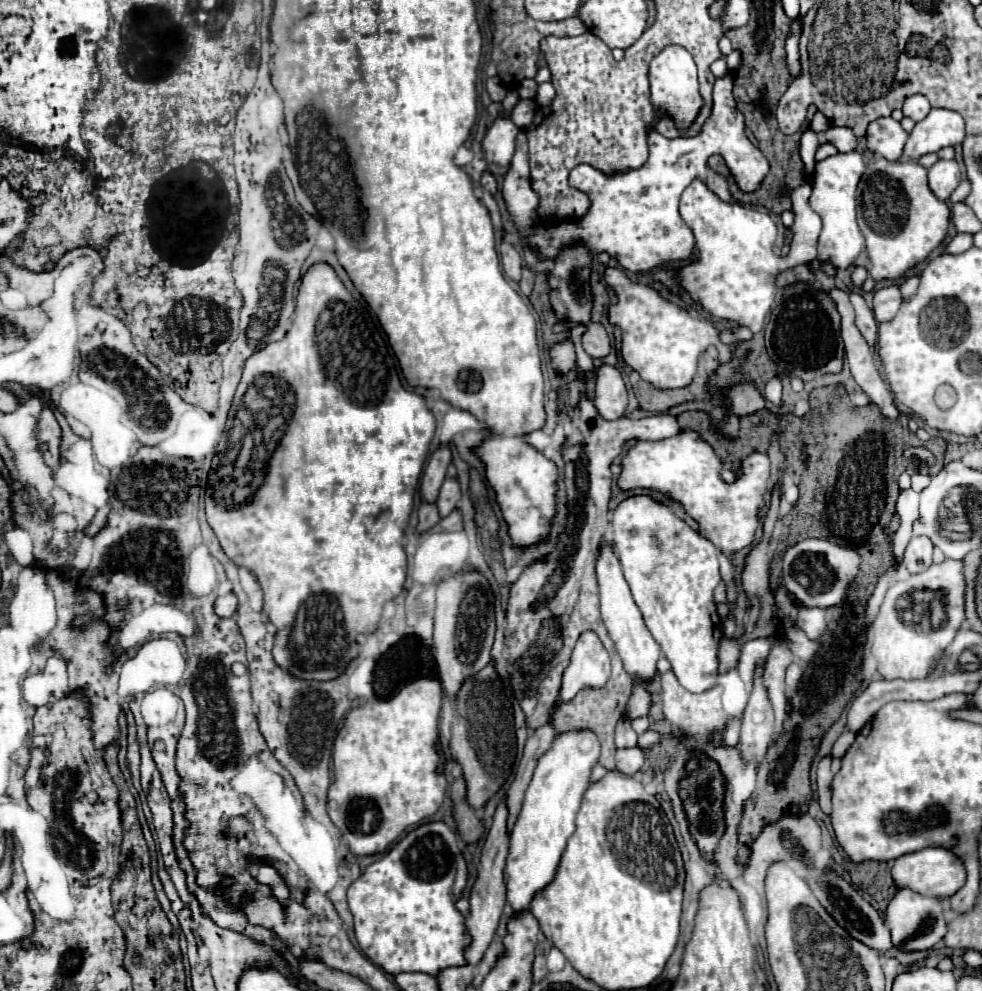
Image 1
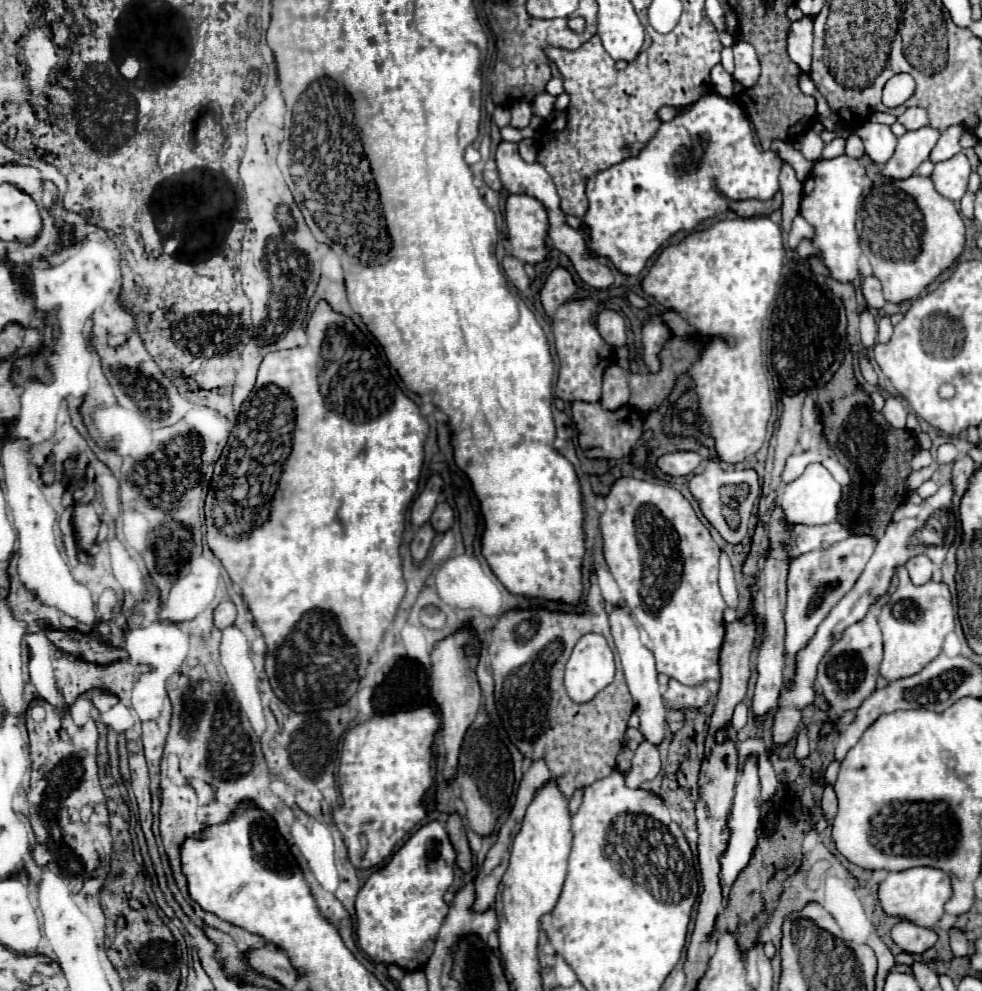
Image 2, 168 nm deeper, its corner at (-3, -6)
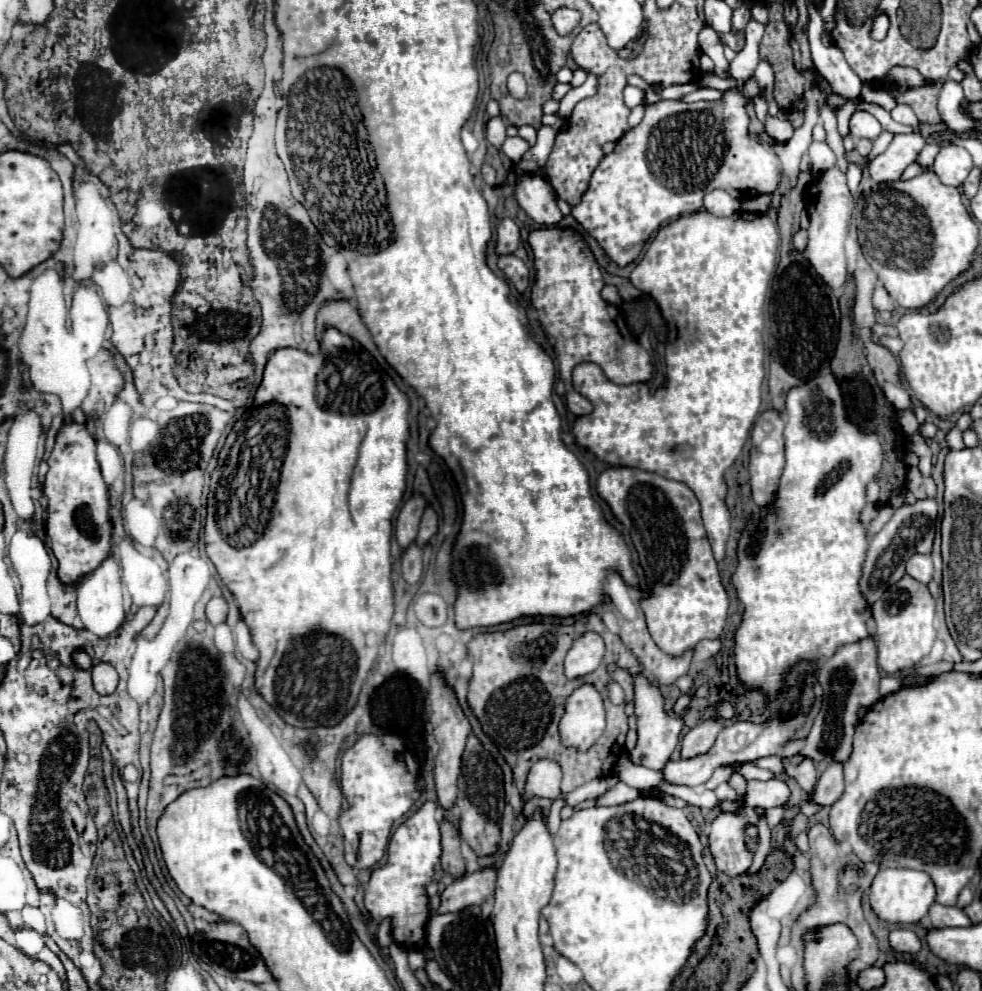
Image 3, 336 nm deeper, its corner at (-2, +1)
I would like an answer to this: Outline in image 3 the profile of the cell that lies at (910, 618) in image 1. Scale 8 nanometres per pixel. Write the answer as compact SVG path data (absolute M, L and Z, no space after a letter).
M905 574L897 584L889 586L885 594L873 604L873 618L877 622L875 628L875 642L879 650L877 664L887 674L909 670L931 652L931 646L937 636L935 600L925 584Z

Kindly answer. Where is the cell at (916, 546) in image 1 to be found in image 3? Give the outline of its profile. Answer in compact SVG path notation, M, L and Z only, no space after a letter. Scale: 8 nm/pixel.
M917 554L917 556L911 556L907 560L907 574L923 584L929 584L929 580L933 578L933 562L931 562L931 556L925 556L925 554Z

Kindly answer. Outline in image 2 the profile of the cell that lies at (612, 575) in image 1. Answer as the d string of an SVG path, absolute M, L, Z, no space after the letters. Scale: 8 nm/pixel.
M612 607L610 613L610 627L612 627L612 637L614 637L614 645L618 649L620 655L620 663L622 663L622 671L630 689L630 695L634 699L634 711L640 717L640 727L638 731L644 735L644 739L652 745L660 745L666 733L666 705L660 693L660 685L658 685L658 673L656 673L656 665L654 665L654 655L652 651L642 643L642 635L640 629L634 621L634 617L630 615L628 609L624 607Z

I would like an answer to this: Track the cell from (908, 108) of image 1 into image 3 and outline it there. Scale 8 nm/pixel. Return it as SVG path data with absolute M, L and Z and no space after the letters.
M897 104L897 106L891 110L891 116L893 116L893 120L897 120L897 122L901 122L901 124L919 128L919 120L917 120L913 108L907 106L907 104Z

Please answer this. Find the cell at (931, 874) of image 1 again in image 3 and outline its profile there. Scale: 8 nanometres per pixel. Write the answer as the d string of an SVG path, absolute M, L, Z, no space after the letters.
M881 868L871 884L869 902L875 914L885 922L899 924L915 924L927 916L931 904L935 902L935 884L927 872L911 870L911 868Z

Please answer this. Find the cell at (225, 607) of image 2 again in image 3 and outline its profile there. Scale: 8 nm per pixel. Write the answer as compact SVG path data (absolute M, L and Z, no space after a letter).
M223 596L211 598L209 604L207 604L207 618L209 618L209 622L211 622L213 626L225 622L227 610L229 610L229 606L227 606L227 600L225 600Z

